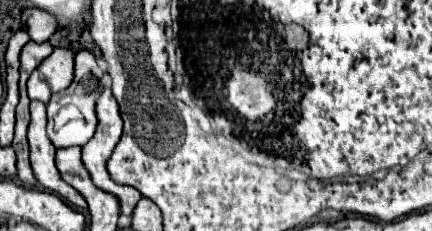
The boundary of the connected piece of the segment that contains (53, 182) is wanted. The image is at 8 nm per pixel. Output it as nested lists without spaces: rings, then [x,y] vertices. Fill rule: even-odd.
[[[31,100],[31,124],[29,124],[29,146],[31,146],[31,166],[37,182],[51,190],[53,194],[59,194],[67,202],[71,202],[77,210],[87,210],[87,202],[75,188],[71,188],[63,178],[59,176],[59,170],[55,168],[55,146],[51,146],[51,140],[45,132],[47,114],[45,104],[39,100]]]

